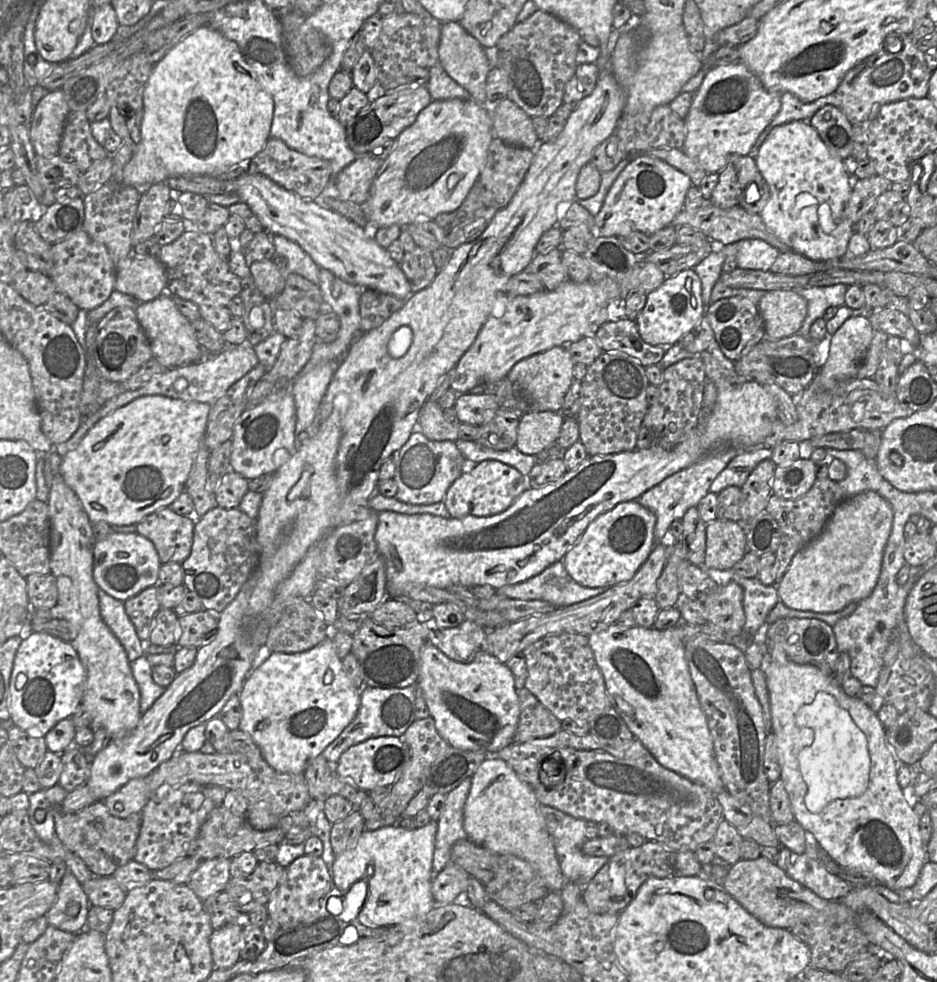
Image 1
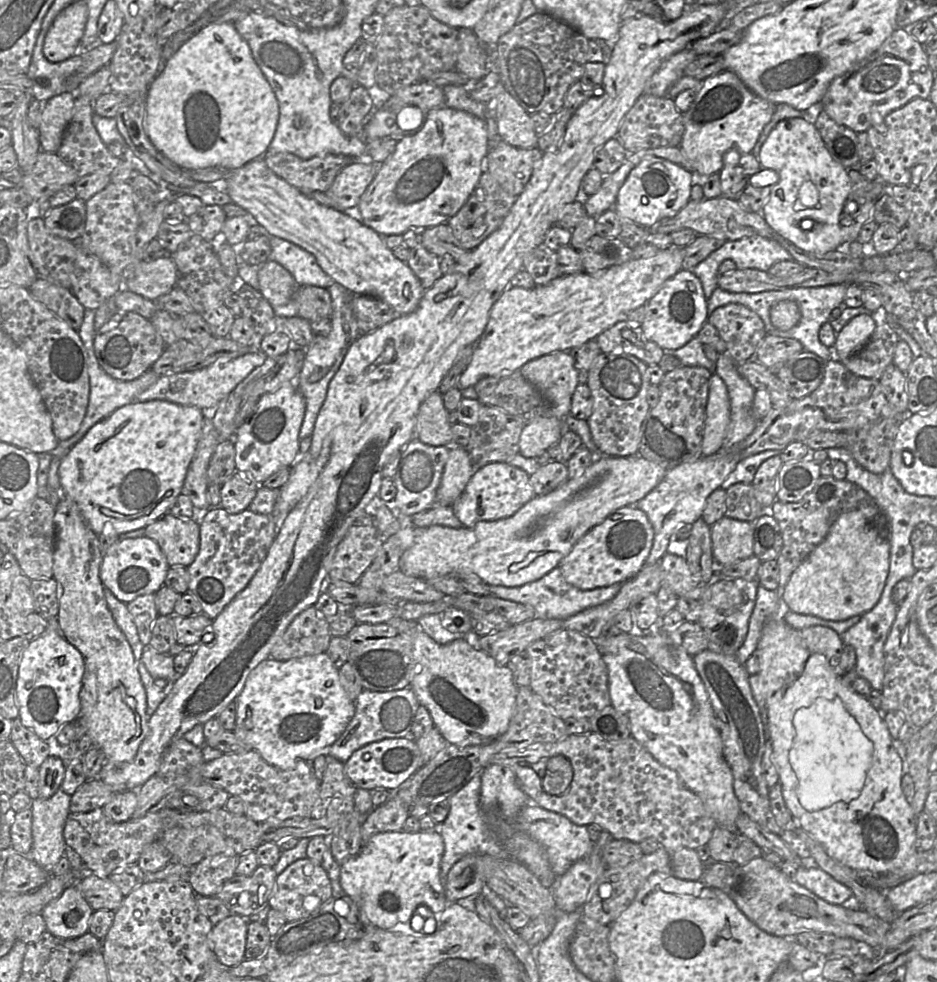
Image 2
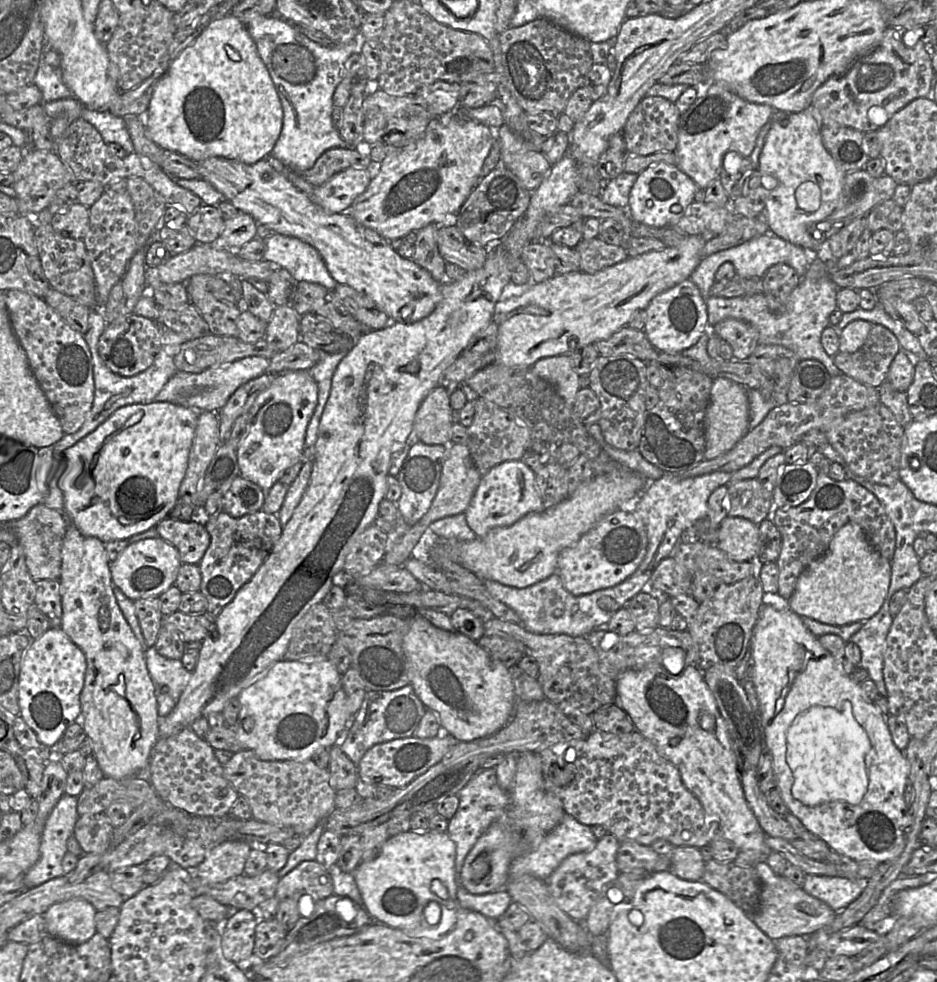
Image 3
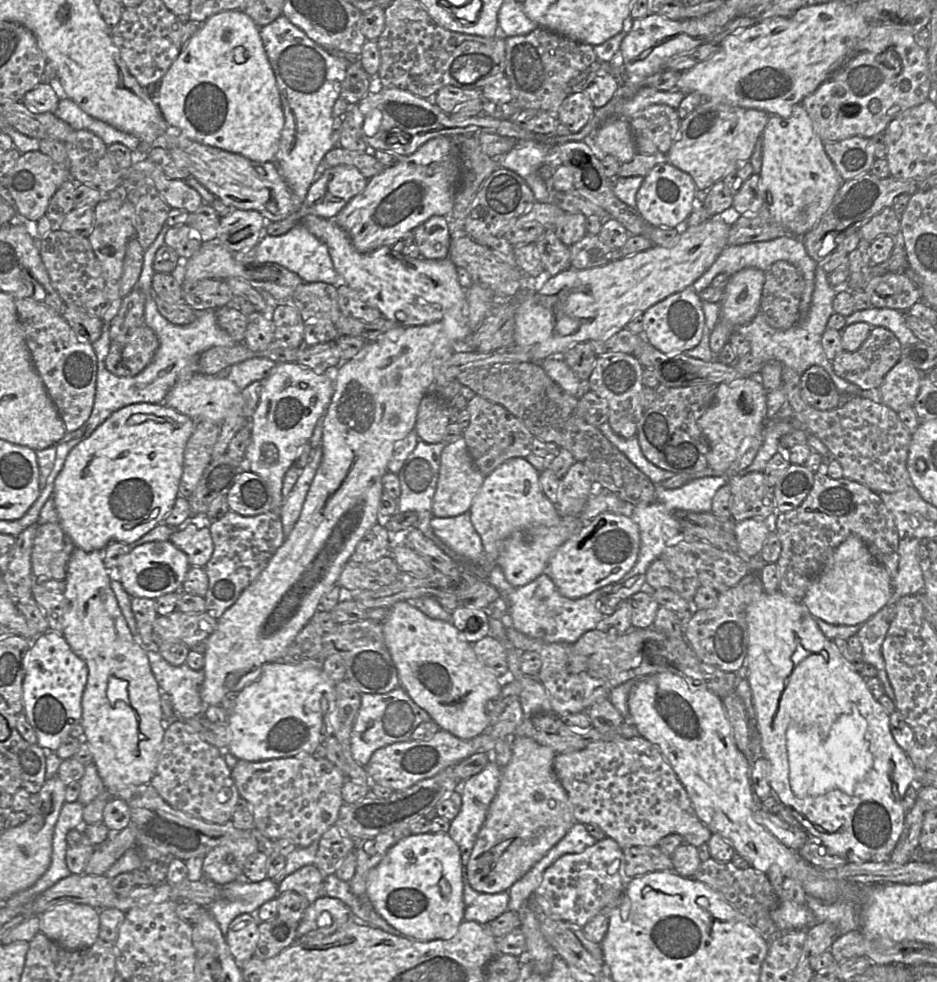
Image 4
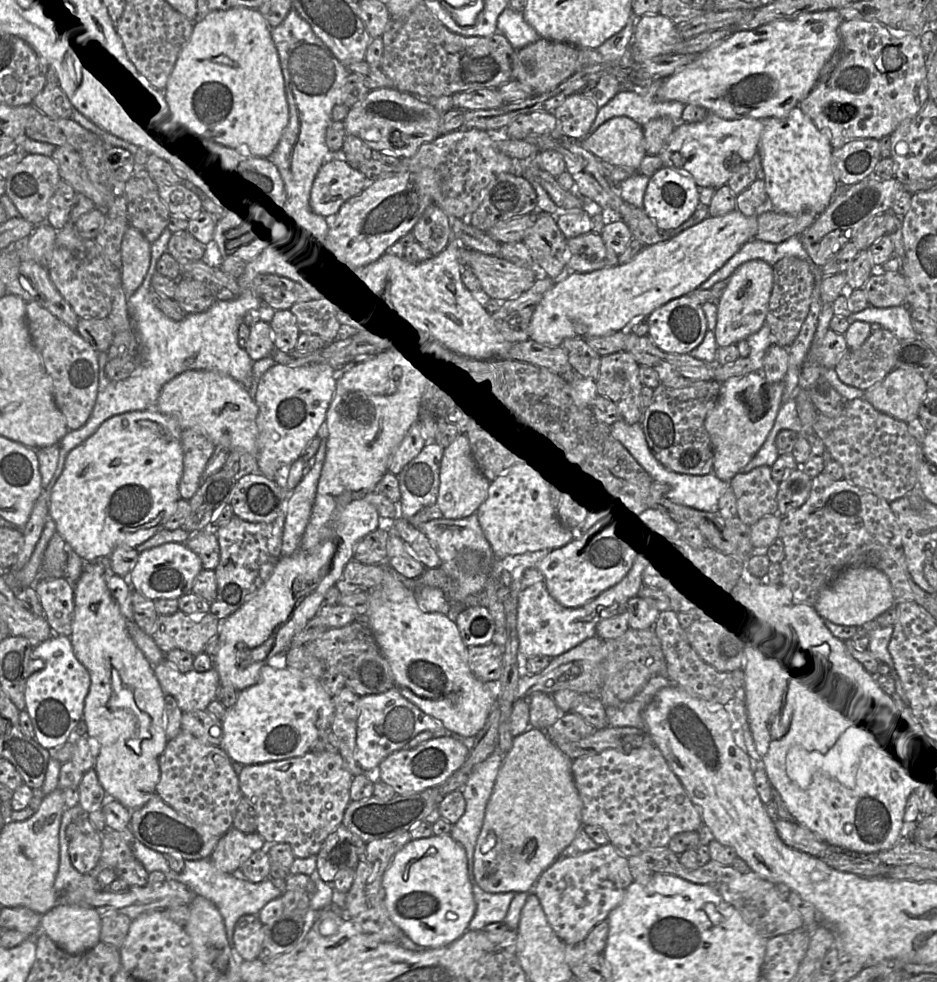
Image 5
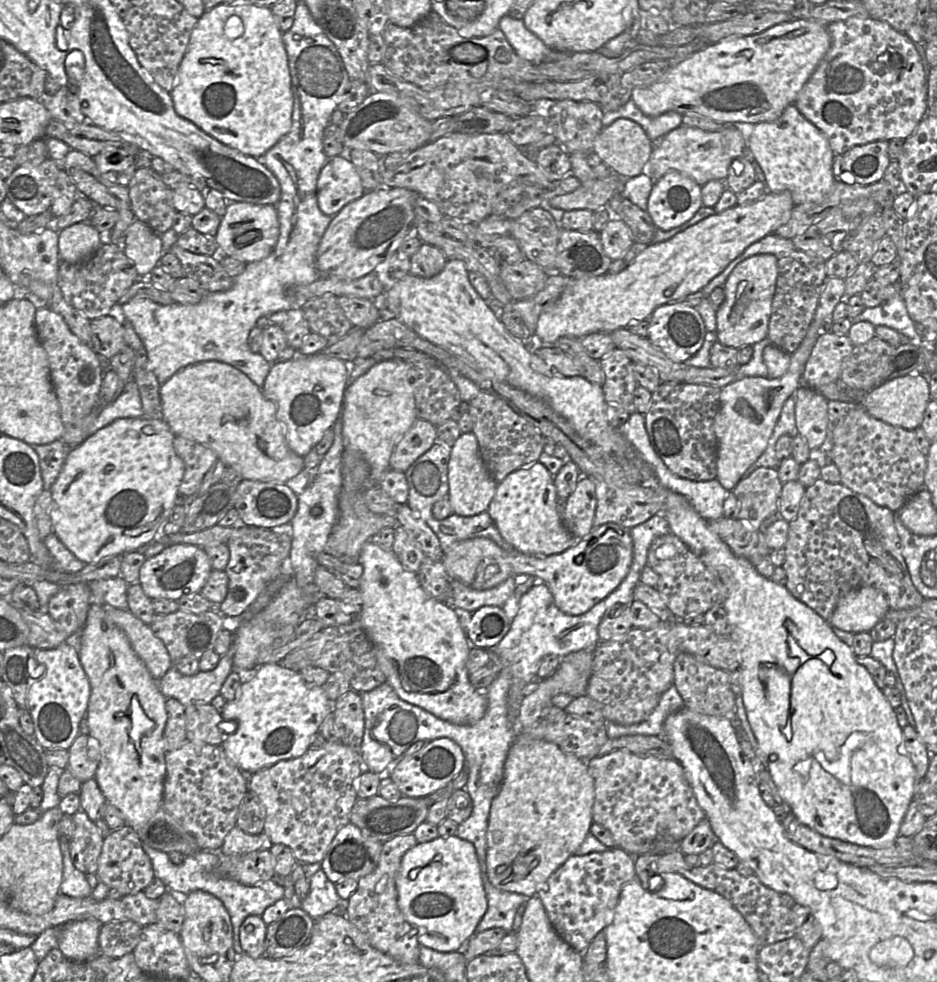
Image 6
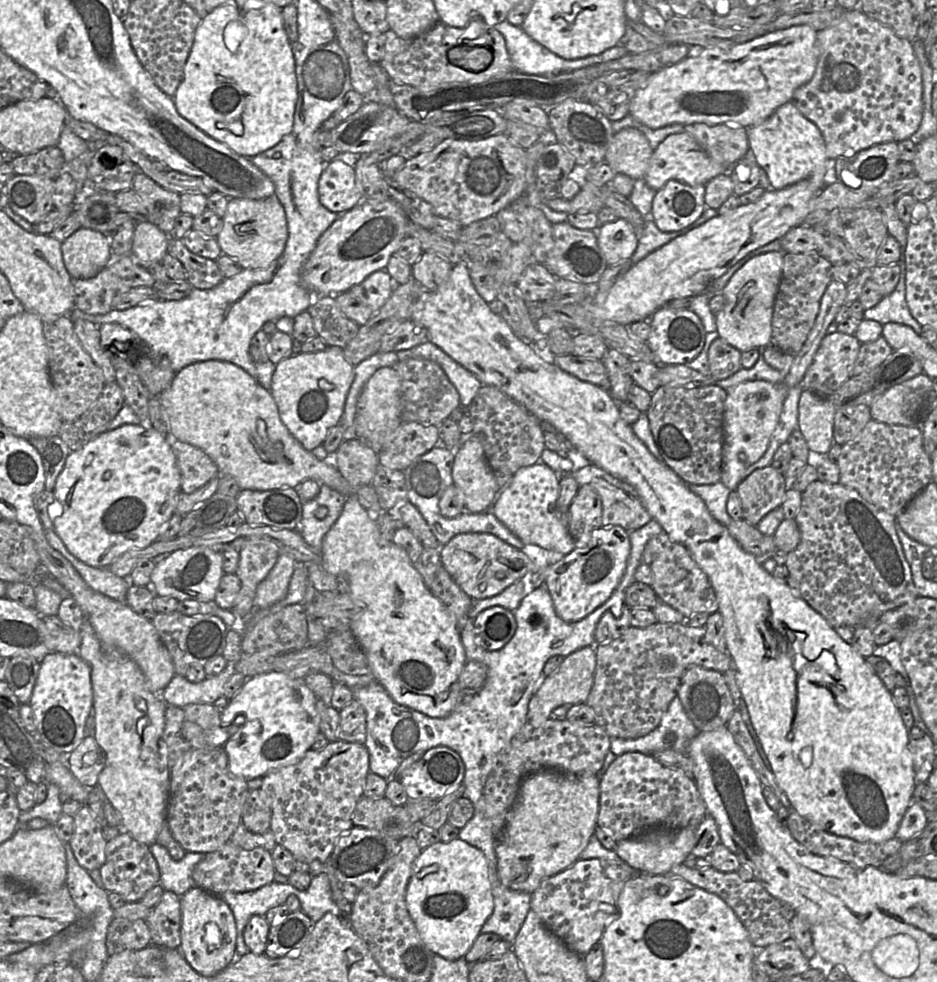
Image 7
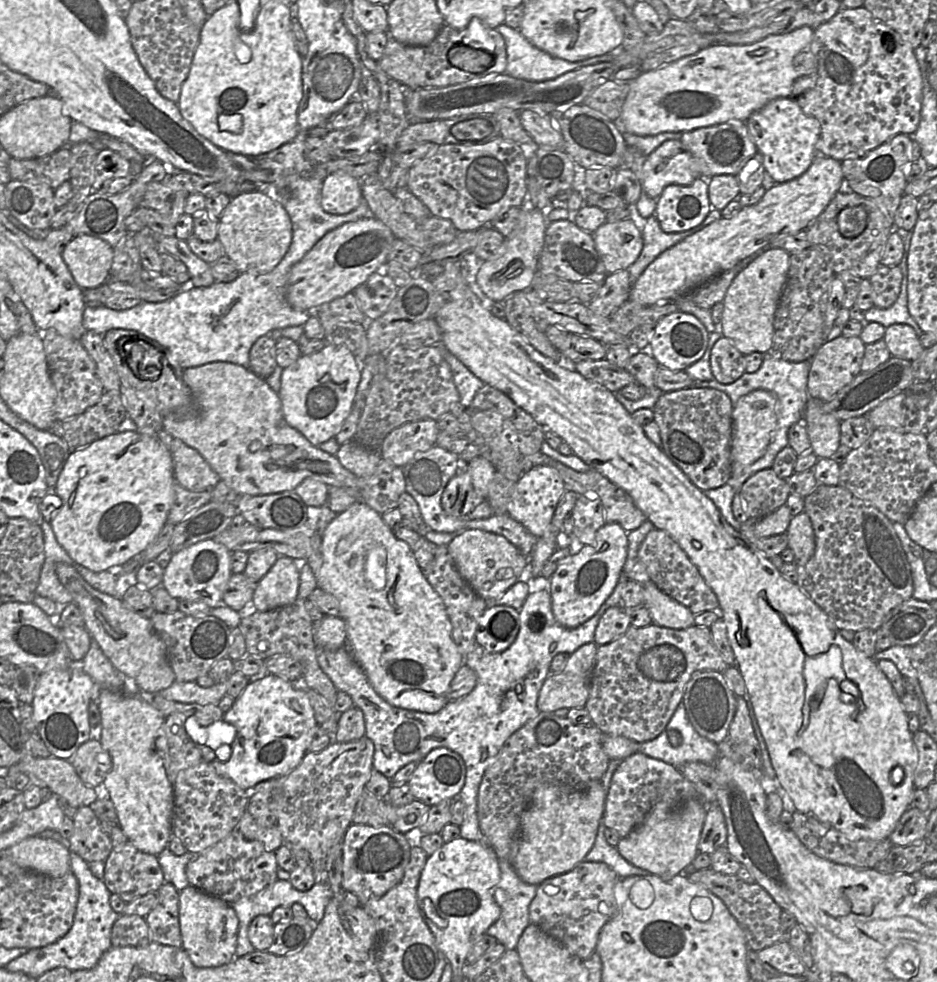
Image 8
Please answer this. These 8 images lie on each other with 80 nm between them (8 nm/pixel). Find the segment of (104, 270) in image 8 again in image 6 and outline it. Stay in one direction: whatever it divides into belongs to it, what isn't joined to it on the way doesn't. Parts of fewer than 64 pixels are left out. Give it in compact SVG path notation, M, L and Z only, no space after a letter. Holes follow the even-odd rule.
M81 222L58 232L60 261L81 263L92 257L102 244L111 243L110 232L98 232L89 222Z

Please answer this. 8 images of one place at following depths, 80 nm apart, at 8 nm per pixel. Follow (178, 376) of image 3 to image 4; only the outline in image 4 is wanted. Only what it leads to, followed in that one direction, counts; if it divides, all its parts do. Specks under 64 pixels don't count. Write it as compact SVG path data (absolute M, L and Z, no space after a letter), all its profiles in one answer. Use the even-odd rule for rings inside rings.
M254 357L231 365L221 375L234 382L242 390L254 381L264 380L275 365L276 363L270 359Z

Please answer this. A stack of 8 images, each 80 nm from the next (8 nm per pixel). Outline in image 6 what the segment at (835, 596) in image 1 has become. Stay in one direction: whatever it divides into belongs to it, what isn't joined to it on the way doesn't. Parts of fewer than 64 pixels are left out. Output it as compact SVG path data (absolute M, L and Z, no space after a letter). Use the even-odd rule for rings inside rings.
M871 586L860 587L839 599L828 622L847 632L869 632L885 618L889 609L882 591Z

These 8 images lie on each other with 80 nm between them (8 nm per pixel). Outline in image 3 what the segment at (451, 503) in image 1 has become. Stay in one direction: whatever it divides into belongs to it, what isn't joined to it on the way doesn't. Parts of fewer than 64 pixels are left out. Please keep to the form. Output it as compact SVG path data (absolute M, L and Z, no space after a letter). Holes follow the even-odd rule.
M511 460L492 467L481 476L464 514L468 526L477 538L482 538L493 528L511 526L523 517L543 512L545 509L535 482L535 473L522 460Z

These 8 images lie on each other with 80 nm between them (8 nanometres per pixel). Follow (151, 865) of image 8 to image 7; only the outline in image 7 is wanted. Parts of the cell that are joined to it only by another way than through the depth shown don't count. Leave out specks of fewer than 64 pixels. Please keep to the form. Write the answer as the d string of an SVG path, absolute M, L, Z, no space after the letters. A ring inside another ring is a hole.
M122 831L107 842L106 859L100 867L103 888L120 894L126 902L140 900L144 894L159 883L160 872L157 861L148 845L135 840L128 832Z

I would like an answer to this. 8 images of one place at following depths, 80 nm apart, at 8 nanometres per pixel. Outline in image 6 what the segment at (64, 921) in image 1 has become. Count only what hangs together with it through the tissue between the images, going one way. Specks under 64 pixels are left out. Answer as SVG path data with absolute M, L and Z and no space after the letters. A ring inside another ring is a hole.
M85 917L64 924L59 929L58 949L73 961L89 960L100 953L101 925L101 922L93 917Z

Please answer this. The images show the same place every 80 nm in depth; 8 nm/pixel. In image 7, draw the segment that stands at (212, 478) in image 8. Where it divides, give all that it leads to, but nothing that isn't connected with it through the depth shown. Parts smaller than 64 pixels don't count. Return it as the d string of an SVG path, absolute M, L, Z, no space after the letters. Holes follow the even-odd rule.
M170 439L181 474L181 491L194 493L221 474L213 460L200 448L178 439Z

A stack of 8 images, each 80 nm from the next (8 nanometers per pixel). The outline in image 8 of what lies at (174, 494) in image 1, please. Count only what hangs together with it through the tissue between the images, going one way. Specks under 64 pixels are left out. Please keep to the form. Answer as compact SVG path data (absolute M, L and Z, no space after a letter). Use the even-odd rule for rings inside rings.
M116 432L70 452L55 486L62 505L49 523L72 560L94 572L115 571L144 551L164 527L174 502L175 482L172 454L158 437Z

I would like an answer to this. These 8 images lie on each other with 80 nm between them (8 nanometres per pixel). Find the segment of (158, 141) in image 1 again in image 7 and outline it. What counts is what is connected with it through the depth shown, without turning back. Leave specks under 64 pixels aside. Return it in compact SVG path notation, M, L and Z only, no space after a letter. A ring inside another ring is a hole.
M228 3L216 7L211 12L201 17L201 22L196 29L193 44L184 66L184 74L180 85L173 97L177 112L213 139L224 143L234 152L244 156L256 156L276 144L291 132L294 123L295 107L298 99L297 77L295 72L295 58L286 31L284 29L282 8L268 3L261 8L243 11L236 3Z

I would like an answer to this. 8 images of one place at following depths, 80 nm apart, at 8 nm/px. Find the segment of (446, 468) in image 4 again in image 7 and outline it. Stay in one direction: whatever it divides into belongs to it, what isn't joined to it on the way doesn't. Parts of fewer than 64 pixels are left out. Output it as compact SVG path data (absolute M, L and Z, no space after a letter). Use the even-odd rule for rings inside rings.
M474 434L461 437L452 468L453 484L464 496L469 513L485 512L498 496L497 480L487 463L480 440Z

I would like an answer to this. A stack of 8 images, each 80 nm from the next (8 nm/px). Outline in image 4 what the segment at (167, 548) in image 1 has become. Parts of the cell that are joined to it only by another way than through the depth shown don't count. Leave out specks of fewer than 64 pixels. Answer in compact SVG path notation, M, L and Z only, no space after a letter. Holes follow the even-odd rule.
M207 514L191 516L170 536L169 541L187 555L191 567L203 568L213 554L213 540L207 528L212 522Z

